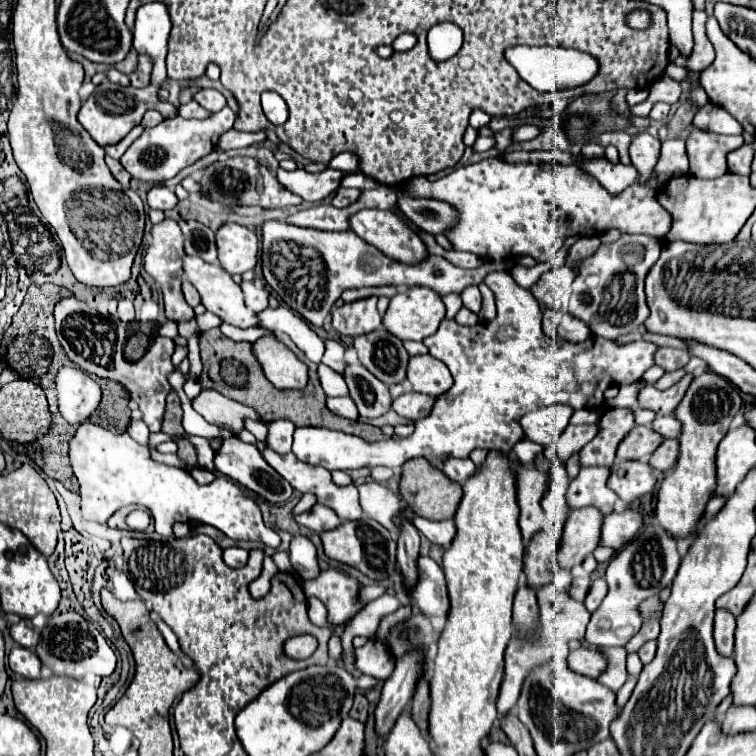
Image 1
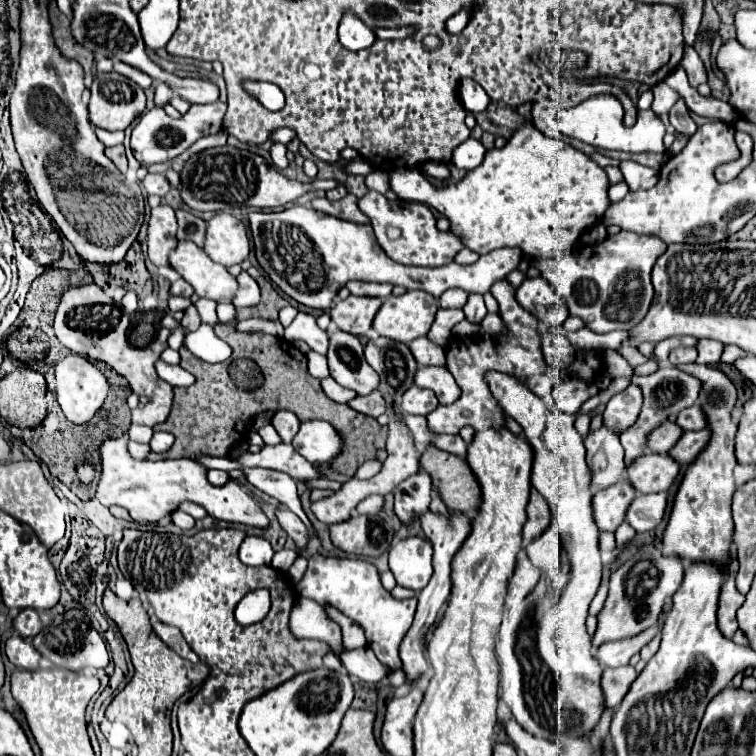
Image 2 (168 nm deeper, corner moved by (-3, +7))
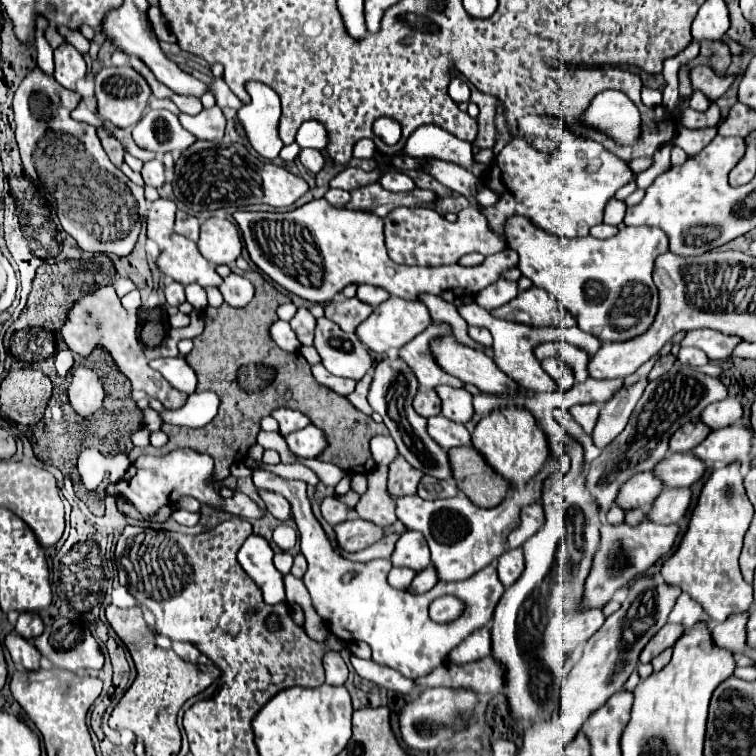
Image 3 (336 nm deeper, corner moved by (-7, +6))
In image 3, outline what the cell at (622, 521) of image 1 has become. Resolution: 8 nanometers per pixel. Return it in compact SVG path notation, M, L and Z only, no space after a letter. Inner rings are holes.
M666 487L654 501L648 517L654 521L654 523L662 523L662 525L668 525L668 523L678 523L680 519L684 519L688 507L690 507L690 501L692 501L692 491L690 489L670 489Z

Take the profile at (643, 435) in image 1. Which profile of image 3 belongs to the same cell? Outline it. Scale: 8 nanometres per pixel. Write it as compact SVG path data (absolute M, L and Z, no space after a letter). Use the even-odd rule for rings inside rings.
M696 421L696 423L686 423L682 425L670 439L670 451L678 451L678 453L684 453L684 451L692 451L698 443L704 441L704 437L710 433L710 429L702 423L702 421Z

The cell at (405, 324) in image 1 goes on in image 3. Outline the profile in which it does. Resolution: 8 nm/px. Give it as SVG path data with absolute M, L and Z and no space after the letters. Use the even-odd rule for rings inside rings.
M390 297L384 303L380 303L372 315L360 323L358 327L358 339L374 353L386 353L386 351L398 351L402 345L406 345L410 339L414 339L418 333L422 333L430 325L430 313L424 303L418 301L406 301L400 297Z

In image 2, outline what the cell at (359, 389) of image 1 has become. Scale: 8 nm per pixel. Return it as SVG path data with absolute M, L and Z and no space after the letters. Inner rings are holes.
M336 330L330 334L328 366L332 378L358 396L368 396L380 386L378 374L374 374L374 368L364 358L362 344L348 332Z

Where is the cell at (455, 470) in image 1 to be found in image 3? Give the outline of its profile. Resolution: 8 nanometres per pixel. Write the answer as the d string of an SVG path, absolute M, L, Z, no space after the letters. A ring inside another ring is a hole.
M436 415L428 419L428 433L446 451L452 447L470 445L470 433L466 431L466 427L446 419L444 415Z

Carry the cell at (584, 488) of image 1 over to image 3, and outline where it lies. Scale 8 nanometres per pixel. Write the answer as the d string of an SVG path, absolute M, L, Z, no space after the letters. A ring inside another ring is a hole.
M646 377L638 379L632 385L622 385L608 401L602 403L598 423L592 433L596 447L606 447L616 435L622 433L622 429L626 427L630 413L632 413L634 405L638 403L638 399L642 397L646 385L648 385Z

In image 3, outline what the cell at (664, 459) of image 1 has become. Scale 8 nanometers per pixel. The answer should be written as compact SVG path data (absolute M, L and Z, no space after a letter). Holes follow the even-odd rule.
M728 425L724 429L712 431L698 447L692 449L696 457L704 463L728 465L728 463L746 463L750 461L752 451L752 433L744 425Z

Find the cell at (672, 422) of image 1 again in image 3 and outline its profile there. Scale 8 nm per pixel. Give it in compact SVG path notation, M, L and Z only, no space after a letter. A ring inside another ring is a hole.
M726 397L724 401L712 403L704 409L702 413L702 421L710 427L710 429L722 429L728 427L736 421L742 419L742 403L736 397Z

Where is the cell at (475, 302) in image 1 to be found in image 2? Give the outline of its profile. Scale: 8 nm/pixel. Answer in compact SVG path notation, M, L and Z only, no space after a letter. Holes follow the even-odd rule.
M468 294L468 302L466 306L462 308L464 314L466 314L466 320L474 322L474 324L480 324L480 320L486 316L486 306L484 306L484 300L482 300L482 294Z

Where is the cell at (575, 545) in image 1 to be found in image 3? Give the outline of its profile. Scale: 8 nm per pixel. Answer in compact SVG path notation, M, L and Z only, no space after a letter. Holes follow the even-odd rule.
M654 471L638 473L620 487L616 505L620 505L626 511L634 507L650 507L662 489L664 483L654 475Z

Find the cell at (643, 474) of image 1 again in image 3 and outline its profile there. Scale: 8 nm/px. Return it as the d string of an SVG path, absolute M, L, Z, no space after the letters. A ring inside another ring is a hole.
M672 453L662 463L656 465L656 475L664 481L666 487L690 487L706 473L706 463L690 453Z

